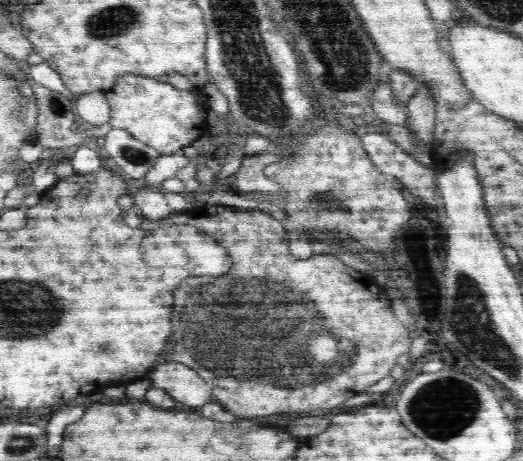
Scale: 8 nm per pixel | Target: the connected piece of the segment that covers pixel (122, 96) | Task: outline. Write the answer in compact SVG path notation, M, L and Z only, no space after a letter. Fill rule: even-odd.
M133 74L125 75L114 83L111 90L106 93L107 101L111 106L111 126L115 129L127 130L135 139L156 148L161 155L172 155L179 149L191 146L201 135L208 133L211 128L207 119L203 117L211 105L207 103L207 95L201 92L201 88L195 87L190 90L180 90L173 87L169 82L162 83L156 78L143 78Z

